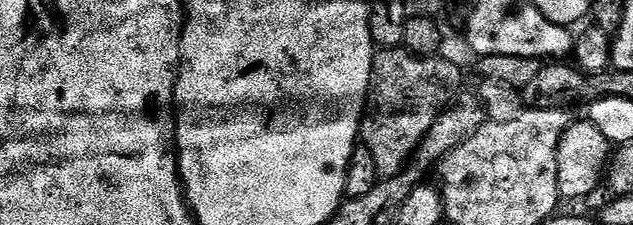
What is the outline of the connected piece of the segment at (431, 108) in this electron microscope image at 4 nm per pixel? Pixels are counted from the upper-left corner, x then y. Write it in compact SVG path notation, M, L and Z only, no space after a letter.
M403 47L382 48L373 55L358 140L370 150L381 178L404 171L430 126L461 87L459 70L450 61L440 59L439 55L414 56Z

